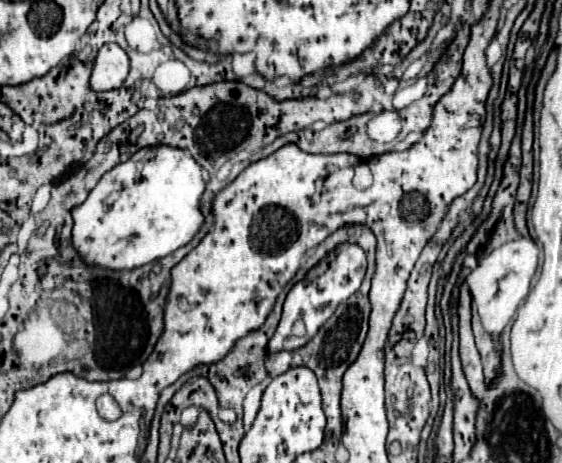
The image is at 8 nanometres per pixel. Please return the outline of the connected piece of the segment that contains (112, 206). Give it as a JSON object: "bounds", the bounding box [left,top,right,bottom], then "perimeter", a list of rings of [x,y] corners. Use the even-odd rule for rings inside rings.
{"bounds":[71,146,203,270],"perimeter":[[[171,146],[143,148],[127,162],[105,172],[87,200],[71,210],[71,242],[89,266],[109,270],[139,268],[191,242],[203,224],[199,210],[203,192],[203,168],[185,150]]]}

